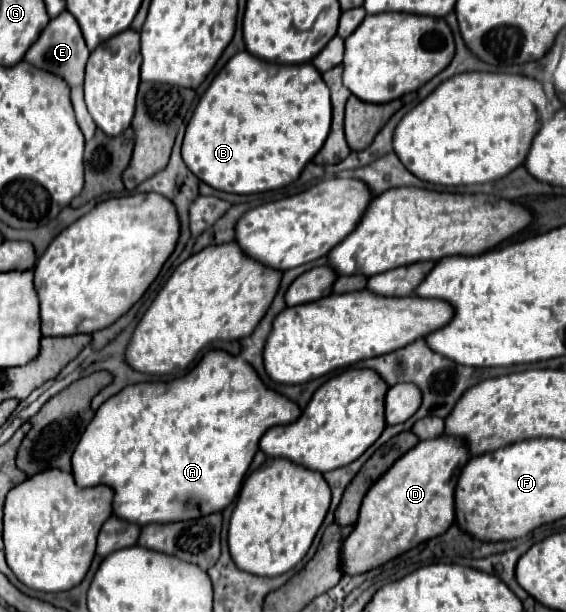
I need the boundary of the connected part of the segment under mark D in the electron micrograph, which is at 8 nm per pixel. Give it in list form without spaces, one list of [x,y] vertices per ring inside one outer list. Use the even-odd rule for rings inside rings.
[[[449,434],[423,440],[403,454],[363,498],[359,520],[343,544],[343,572],[367,572],[425,540],[445,534],[455,522],[457,478],[471,456],[469,444]]]

